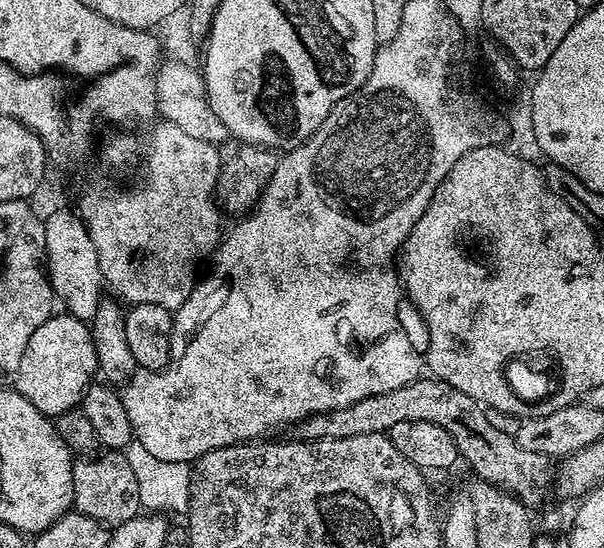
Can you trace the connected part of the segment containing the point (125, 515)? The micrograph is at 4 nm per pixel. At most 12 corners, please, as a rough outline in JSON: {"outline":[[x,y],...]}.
{"outline":[[121,450],[79,458],[73,510],[113,529],[143,510]]}

